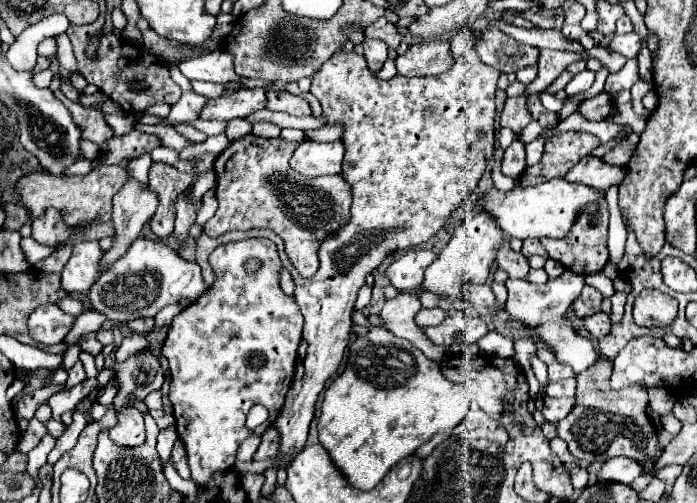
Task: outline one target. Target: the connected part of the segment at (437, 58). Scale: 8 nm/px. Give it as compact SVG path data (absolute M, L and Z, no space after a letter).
M422 41L410 45L410 49L396 59L396 69L398 75L404 77L420 77L444 73L452 63L454 59L446 41Z

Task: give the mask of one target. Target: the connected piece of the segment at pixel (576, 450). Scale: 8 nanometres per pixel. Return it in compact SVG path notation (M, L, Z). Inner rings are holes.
M598 361L592 369L586 369L576 377L576 405L572 411L558 423L558 437L568 443L568 451L576 459L584 461L600 461L606 463L612 457L630 457L638 461L644 469L644 475L650 475L656 467L656 461L662 455L662 447L658 445L658 431L652 419L646 415L648 393L638 387L610 389L610 363ZM580 429L590 429L590 443L580 445Z

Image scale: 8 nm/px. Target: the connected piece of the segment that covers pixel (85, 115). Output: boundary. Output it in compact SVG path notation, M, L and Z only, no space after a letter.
M56 91L56 97L68 107L70 113L74 113L72 117L74 117L74 123L82 131L82 139L88 139L100 147L100 145L104 145L104 141L108 141L114 135L112 127L104 121L104 115L98 113L96 109L82 107L79 103L75 104L62 91Z

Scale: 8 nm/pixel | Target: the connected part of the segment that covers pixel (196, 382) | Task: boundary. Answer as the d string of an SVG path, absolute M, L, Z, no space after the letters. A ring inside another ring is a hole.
M258 237L218 245L210 255L210 265L214 269L216 281L206 289L204 295L200 295L194 303L182 309L180 315L174 317L162 347L162 355L170 363L172 383L168 399L174 407L176 433L186 447L192 481L198 487L206 487L214 473L232 469L240 443L252 433L246 429L246 415L252 405L264 405L270 413L266 423L256 427L254 433L262 435L274 423L294 381L294 367L298 359L296 349L302 341L300 309L294 297L284 295L280 289L282 261L274 241ZM250 259L260 261L260 267L252 273L246 271L246 263Z

